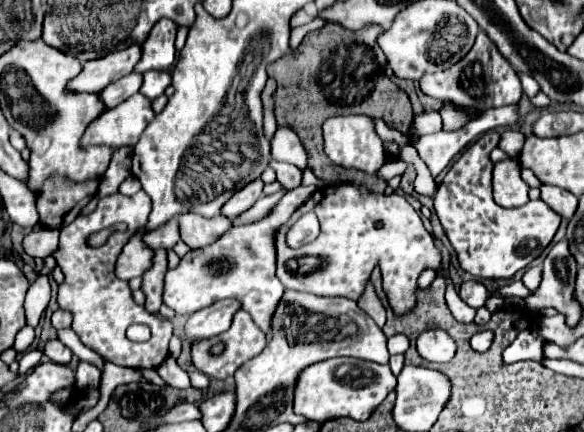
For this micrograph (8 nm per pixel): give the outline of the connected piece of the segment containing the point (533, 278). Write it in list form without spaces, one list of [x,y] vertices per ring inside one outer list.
[[[540,266],[529,267],[523,275],[523,283],[527,289],[535,289],[542,279],[542,268]]]

